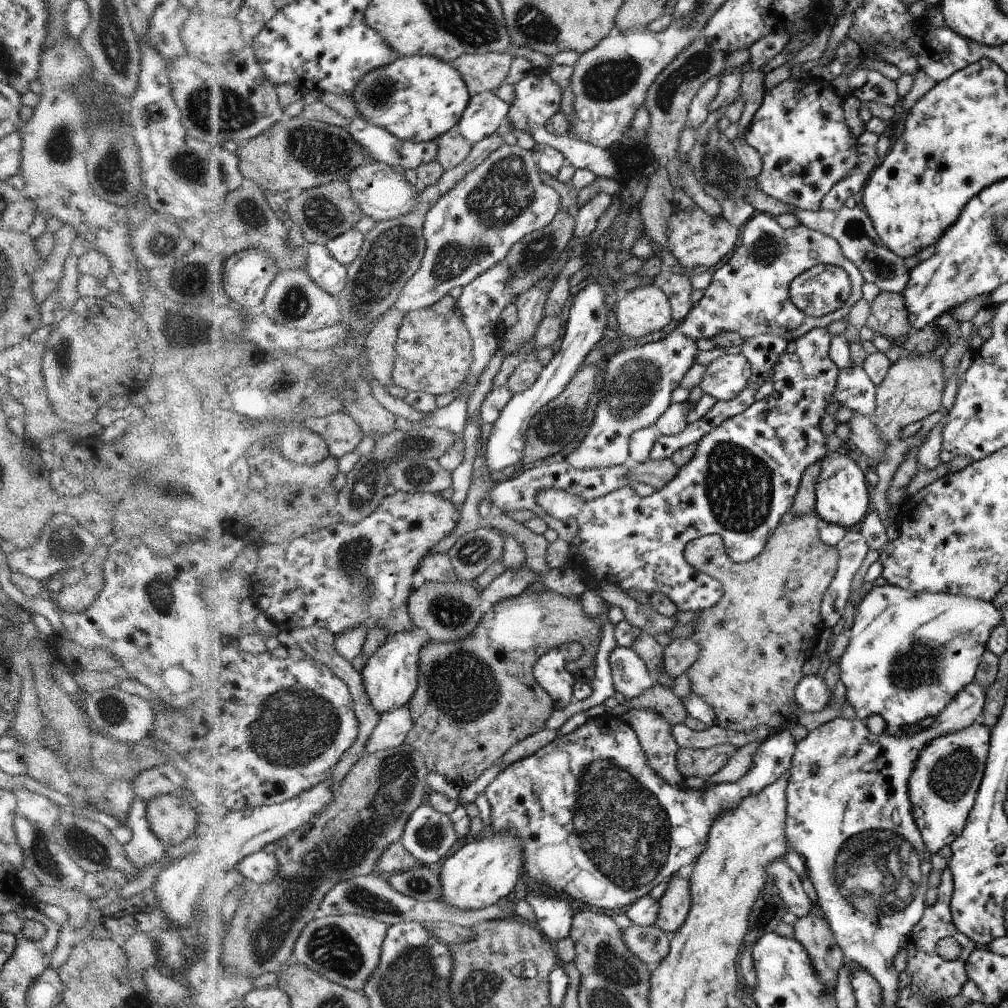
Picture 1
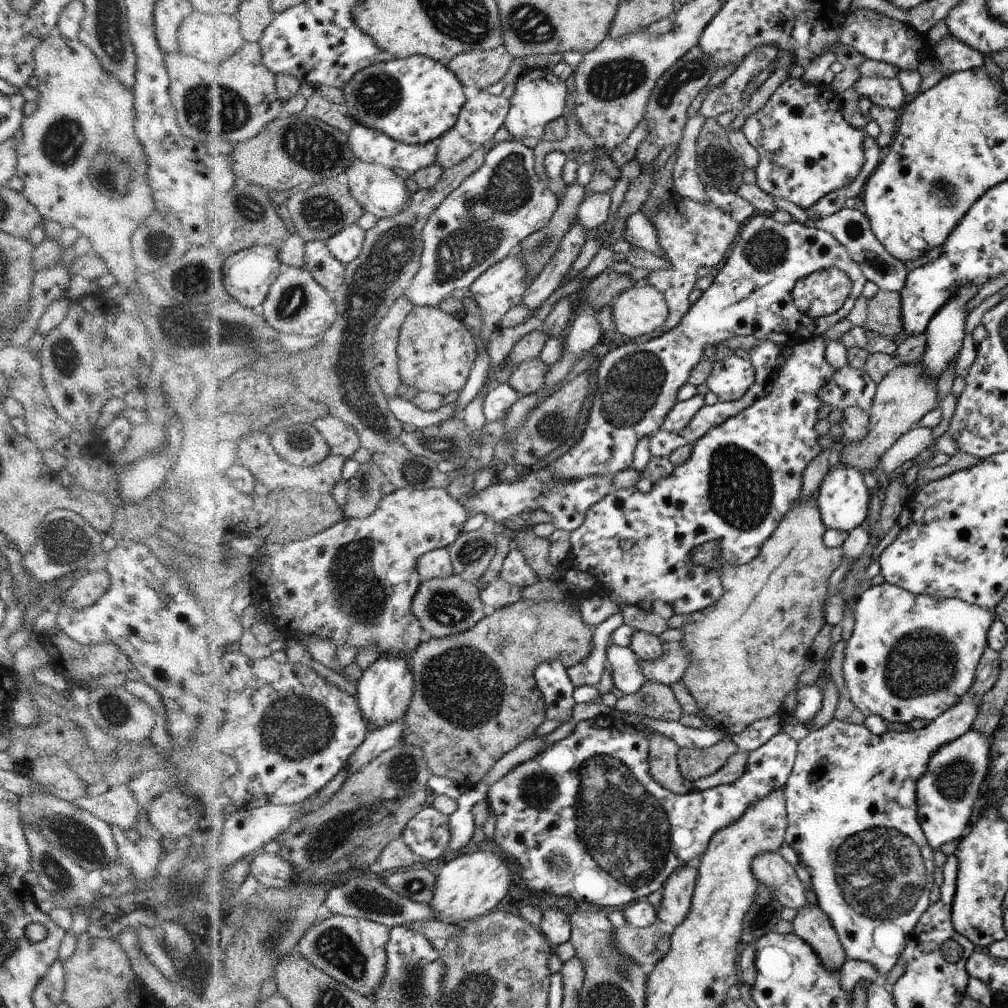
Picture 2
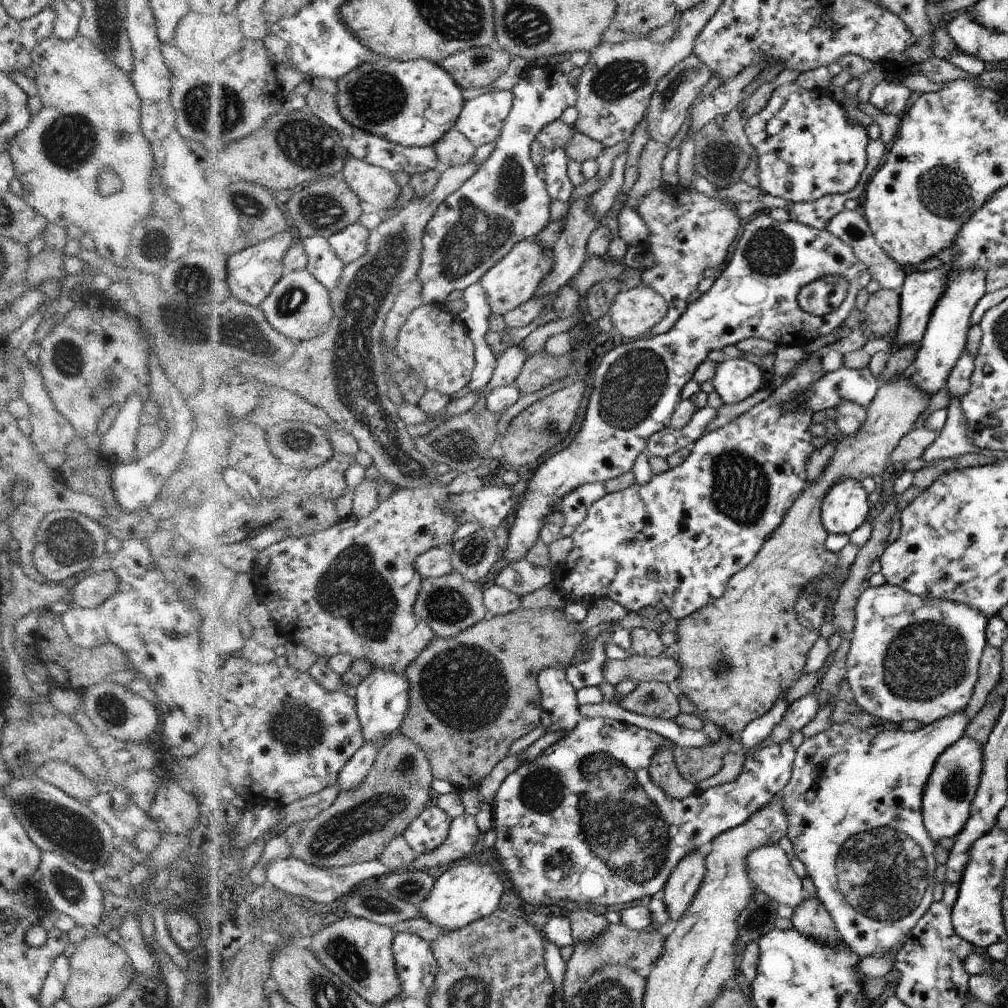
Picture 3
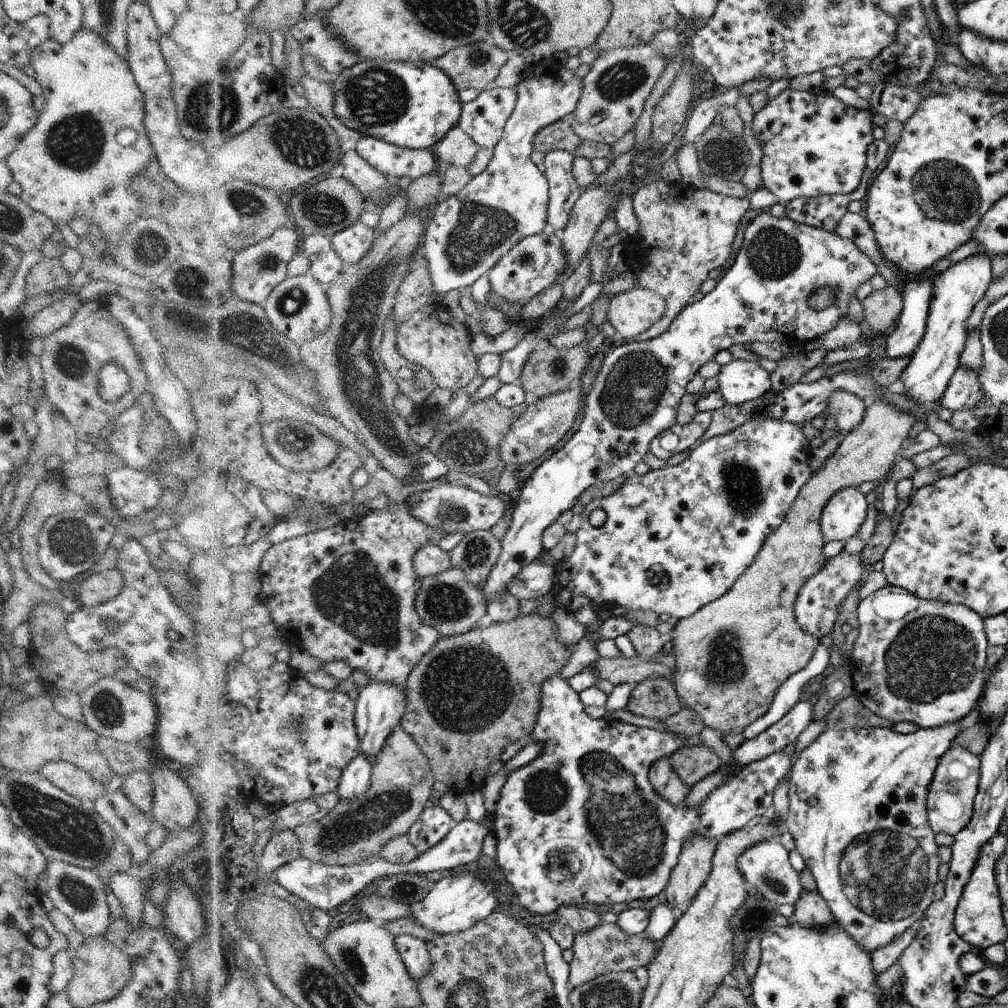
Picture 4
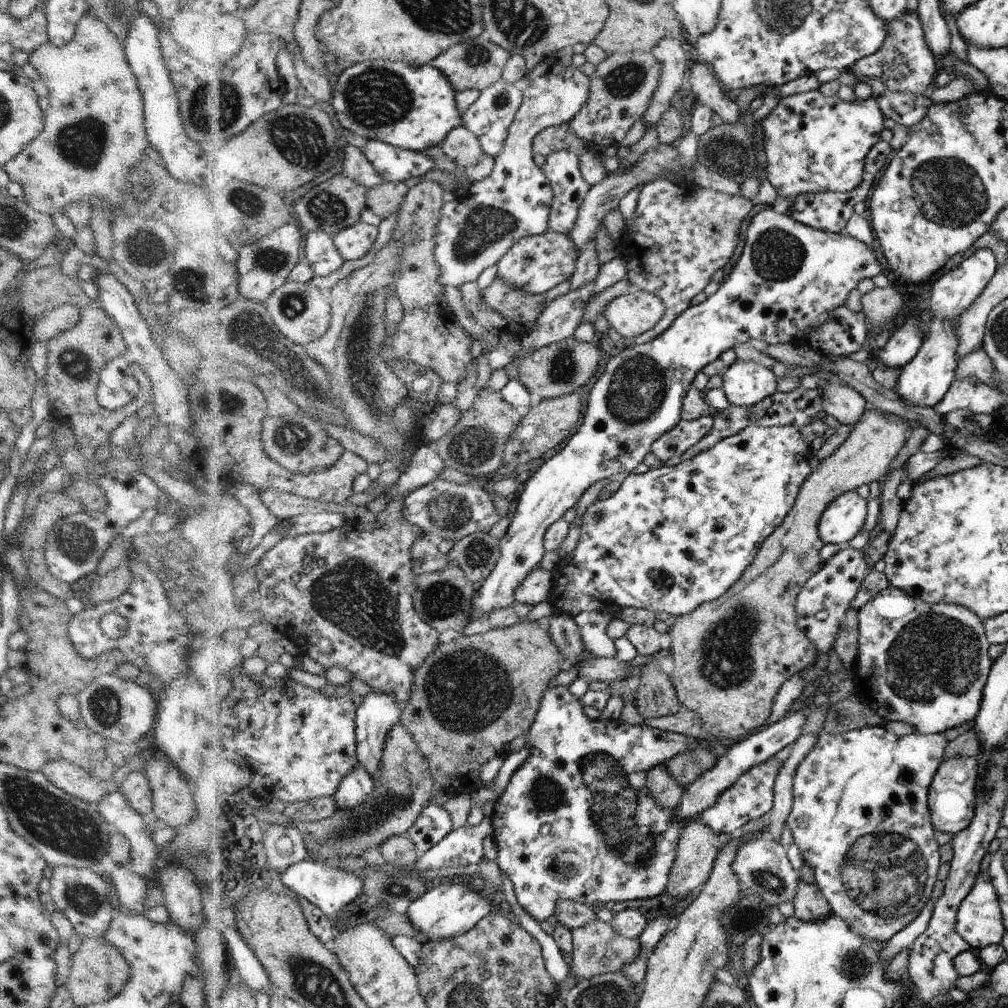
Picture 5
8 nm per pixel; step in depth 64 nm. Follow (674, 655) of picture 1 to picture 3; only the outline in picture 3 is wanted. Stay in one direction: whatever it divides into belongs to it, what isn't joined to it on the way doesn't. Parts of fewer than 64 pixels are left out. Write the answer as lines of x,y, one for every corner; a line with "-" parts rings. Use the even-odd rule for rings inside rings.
633,654
626,660
607,659
603,665
603,675
606,681
616,686
622,680
632,680
638,684
642,681
660,681
675,685
680,676
680,662
677,656
672,658
647,657

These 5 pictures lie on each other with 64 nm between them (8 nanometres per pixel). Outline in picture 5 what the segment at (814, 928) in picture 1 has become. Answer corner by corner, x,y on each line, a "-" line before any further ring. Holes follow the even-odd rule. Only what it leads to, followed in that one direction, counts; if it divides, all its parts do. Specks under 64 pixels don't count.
799,881
796,895
792,900
795,918
801,922
822,921
833,914
828,900
816,884

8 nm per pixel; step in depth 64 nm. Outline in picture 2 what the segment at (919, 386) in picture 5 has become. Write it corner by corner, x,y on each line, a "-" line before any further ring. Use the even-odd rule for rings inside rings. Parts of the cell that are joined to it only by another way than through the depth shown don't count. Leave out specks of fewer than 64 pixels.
974,284
962,286
962,289
956,290
954,297
950,298
950,301
946,302
945,306
930,319
929,326
924,333
924,336
926,336
926,350
924,350
924,356
920,358
920,364
924,366
926,376
940,378
947,366
954,362
954,358
962,350
966,319
969,315
968,312
970,312
966,304
974,298
980,288
980,286
974,286

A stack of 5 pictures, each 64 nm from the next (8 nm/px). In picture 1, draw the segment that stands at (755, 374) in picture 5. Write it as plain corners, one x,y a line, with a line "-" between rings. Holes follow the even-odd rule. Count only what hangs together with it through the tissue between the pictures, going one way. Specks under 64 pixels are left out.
742,354
723,355
706,367
700,388
718,401
736,398
749,385
752,364

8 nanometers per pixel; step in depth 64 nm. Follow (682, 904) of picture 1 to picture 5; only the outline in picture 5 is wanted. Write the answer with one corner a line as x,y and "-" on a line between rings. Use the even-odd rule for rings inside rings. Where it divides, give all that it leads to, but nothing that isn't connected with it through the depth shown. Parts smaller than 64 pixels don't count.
699,818
686,824
677,845
677,859
673,863
672,873
669,875
669,885
665,891
674,898
686,898
698,886
705,884
709,880
715,859
723,842
724,838
712,832

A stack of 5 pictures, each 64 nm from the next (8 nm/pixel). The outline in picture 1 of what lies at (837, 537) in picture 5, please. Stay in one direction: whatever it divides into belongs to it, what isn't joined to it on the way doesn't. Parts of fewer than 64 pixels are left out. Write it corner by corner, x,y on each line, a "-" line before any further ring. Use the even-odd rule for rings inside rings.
830,452
821,458
820,476
816,482
815,512
819,518
828,524
838,524
842,528
852,529
854,524
860,522
860,518
866,516
868,506
871,506
870,496
868,496
868,484
864,480
864,472
860,466
848,458
846,452

